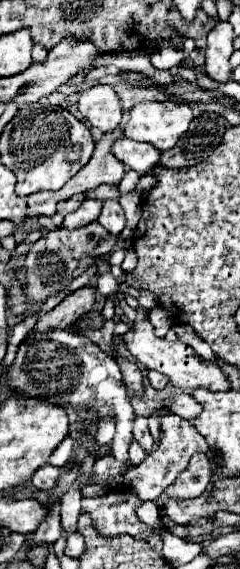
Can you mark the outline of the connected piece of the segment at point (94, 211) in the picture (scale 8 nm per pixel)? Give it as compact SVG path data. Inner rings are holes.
M85 199L75 213L65 215L65 221L63 221L61 227L71 229L71 231L75 227L85 227L85 225L97 221L99 213L101 213L101 201L97 201L97 199Z

